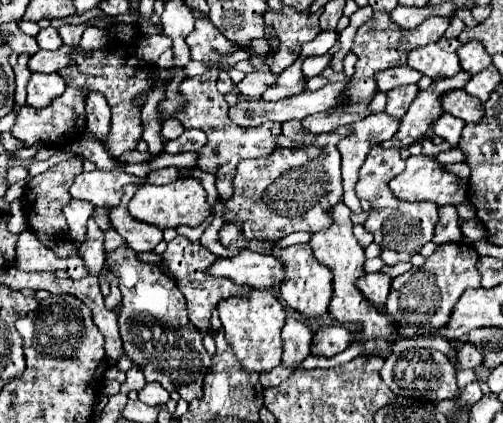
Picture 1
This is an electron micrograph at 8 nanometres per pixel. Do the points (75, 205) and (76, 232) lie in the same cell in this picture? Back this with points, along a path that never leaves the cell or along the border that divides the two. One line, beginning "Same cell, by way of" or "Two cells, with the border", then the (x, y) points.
Same cell, by way of (77, 219)

